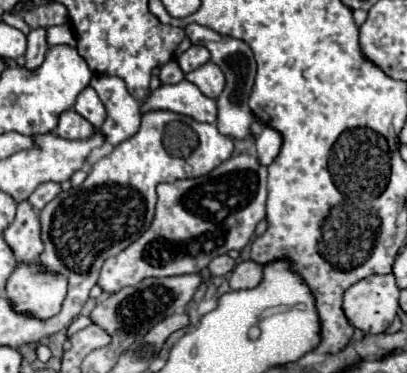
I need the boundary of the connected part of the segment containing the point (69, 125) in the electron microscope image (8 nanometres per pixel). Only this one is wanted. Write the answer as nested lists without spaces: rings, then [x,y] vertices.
[[[68,110],[64,114],[60,114],[60,120],[58,120],[58,128],[56,128],[58,136],[66,138],[66,140],[86,140],[90,136],[94,136],[94,126],[82,118],[78,112],[74,110]]]

